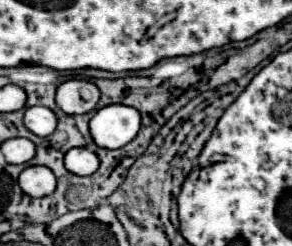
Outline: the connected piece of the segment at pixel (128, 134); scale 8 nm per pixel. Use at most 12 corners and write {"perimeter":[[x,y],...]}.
{"perimeter":[[107,105],[89,121],[103,149],[127,145],[141,115],[127,105]]}

